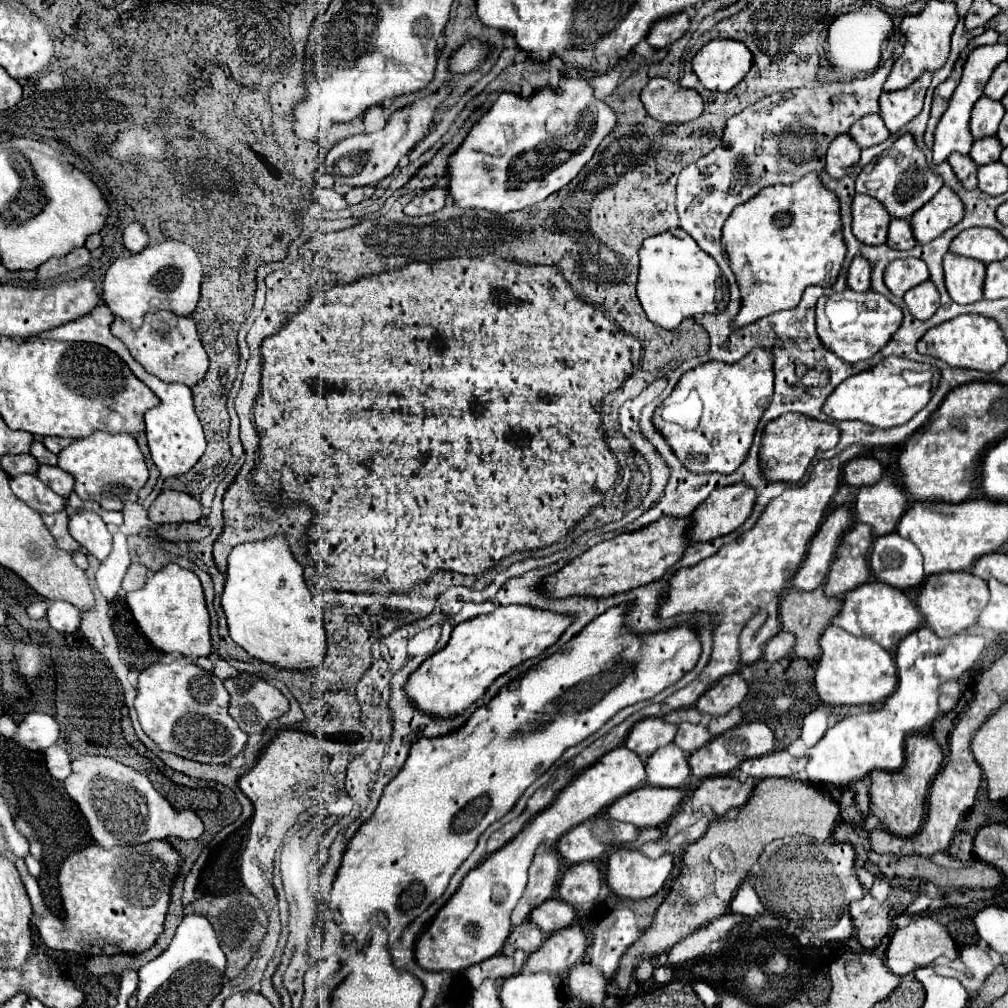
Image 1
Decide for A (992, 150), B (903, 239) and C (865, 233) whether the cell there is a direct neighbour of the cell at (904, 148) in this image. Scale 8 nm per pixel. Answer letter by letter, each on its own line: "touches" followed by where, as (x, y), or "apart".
A: apart
B: touches (900, 218)
C: touches (878, 201)

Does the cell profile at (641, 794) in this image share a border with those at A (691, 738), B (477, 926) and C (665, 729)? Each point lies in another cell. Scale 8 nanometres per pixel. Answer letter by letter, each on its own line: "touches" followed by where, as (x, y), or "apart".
A: apart
B: touches (623, 795)
C: apart

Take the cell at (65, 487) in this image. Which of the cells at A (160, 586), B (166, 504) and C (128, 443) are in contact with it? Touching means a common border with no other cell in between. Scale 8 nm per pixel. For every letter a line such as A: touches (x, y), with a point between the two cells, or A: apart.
A: apart
B: apart
C: touches (68, 473)

